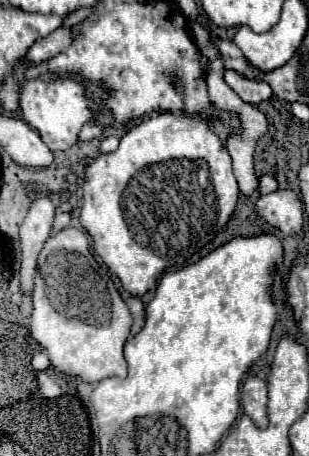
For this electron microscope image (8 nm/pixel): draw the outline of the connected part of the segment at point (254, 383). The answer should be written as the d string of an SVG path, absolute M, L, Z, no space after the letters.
M249 377L243 383L241 407L243 407L245 415L249 415L259 429L265 429L265 425L269 423L267 401L269 401L269 397L267 397L267 383L261 381L259 377Z

